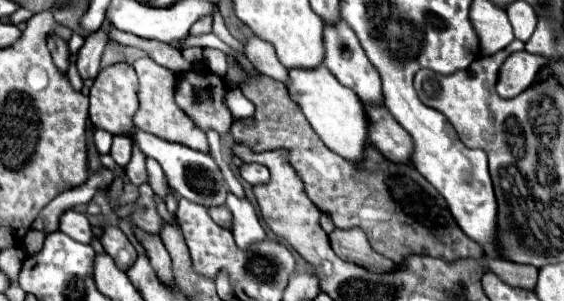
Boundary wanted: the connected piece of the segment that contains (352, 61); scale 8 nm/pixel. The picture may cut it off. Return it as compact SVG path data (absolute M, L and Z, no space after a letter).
M338 19L334 23L326 23L324 21L324 61L322 65L326 65L334 77L350 87L364 103L370 105L382 105L380 99L380 75L376 75L376 69L372 67L372 63L368 63L368 57L364 55L364 49L360 47L356 33L348 27L348 23L344 19Z

